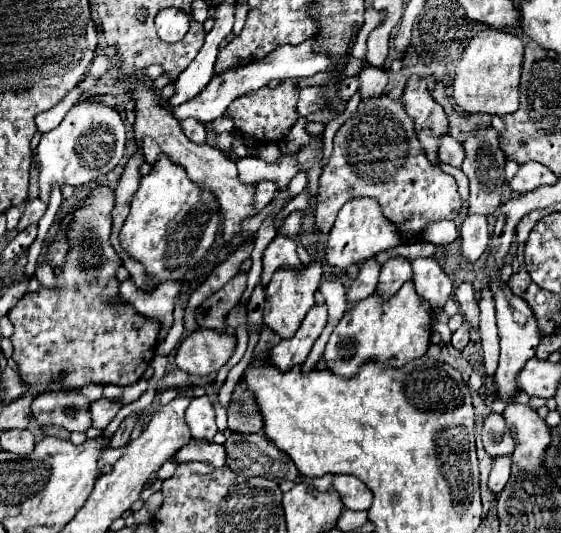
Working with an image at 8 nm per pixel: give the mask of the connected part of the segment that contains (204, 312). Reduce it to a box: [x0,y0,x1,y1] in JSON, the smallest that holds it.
[196,271,248,329]

